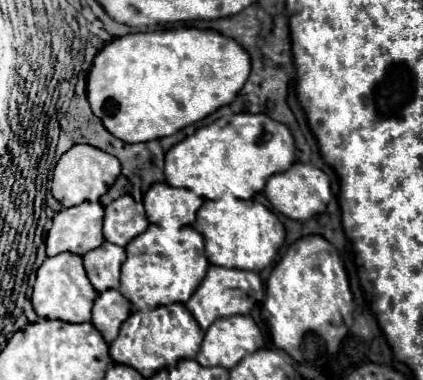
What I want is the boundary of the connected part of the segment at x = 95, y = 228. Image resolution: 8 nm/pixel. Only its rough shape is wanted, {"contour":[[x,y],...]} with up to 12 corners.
{"contour":[[101,203],[61,209],[47,255],[85,255],[103,239]]}

